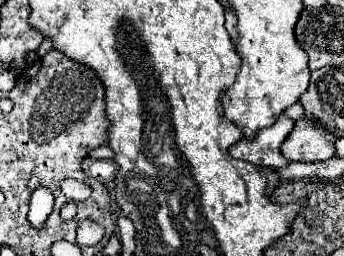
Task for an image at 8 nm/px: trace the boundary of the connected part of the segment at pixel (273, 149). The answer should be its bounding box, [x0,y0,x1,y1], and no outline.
[229,114,293,168]

